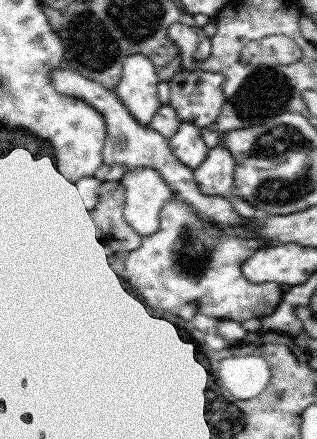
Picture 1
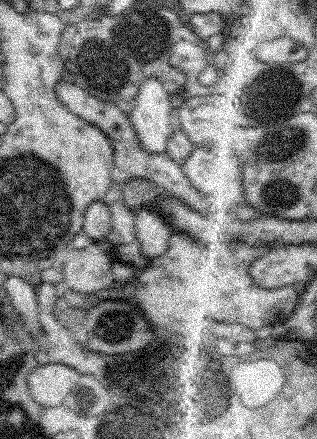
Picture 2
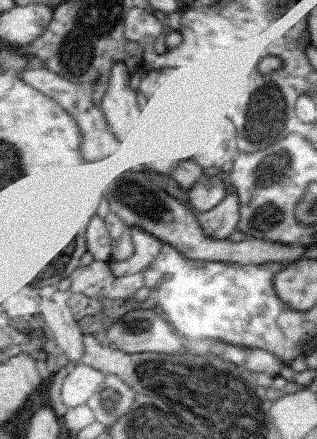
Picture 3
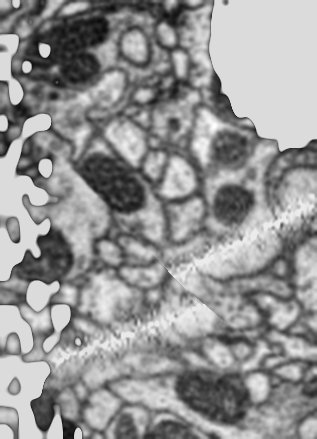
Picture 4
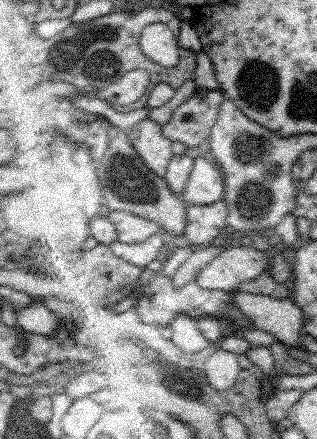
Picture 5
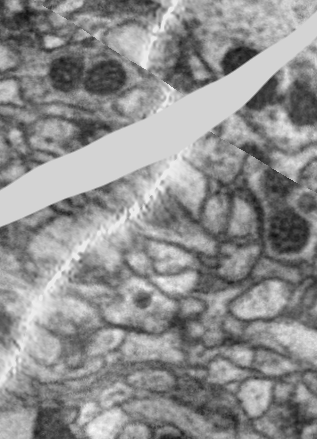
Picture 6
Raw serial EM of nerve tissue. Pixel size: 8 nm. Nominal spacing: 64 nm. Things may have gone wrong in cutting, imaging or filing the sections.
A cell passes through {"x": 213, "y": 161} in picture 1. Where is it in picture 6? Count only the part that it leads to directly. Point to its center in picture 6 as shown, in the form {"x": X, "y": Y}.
{"x": 235, "y": 263}

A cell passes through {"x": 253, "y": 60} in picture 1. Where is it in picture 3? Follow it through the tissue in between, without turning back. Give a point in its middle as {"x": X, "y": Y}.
{"x": 268, "y": 64}

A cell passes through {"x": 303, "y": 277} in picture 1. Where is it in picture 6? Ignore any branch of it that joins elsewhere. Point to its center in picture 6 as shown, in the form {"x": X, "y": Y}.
{"x": 269, "y": 298}

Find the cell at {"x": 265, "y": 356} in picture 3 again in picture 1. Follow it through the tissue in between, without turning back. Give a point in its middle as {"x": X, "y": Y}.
{"x": 233, "y": 332}

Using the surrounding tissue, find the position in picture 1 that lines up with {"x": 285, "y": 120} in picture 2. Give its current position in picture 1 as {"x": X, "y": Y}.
{"x": 272, "y": 119}

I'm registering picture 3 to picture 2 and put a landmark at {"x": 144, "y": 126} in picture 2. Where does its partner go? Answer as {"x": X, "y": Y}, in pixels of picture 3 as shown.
{"x": 114, "y": 105}

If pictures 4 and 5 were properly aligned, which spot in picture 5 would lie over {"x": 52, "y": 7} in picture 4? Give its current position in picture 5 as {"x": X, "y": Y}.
{"x": 77, "y": 4}

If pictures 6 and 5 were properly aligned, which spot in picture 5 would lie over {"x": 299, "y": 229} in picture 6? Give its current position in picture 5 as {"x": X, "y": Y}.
{"x": 262, "y": 198}

